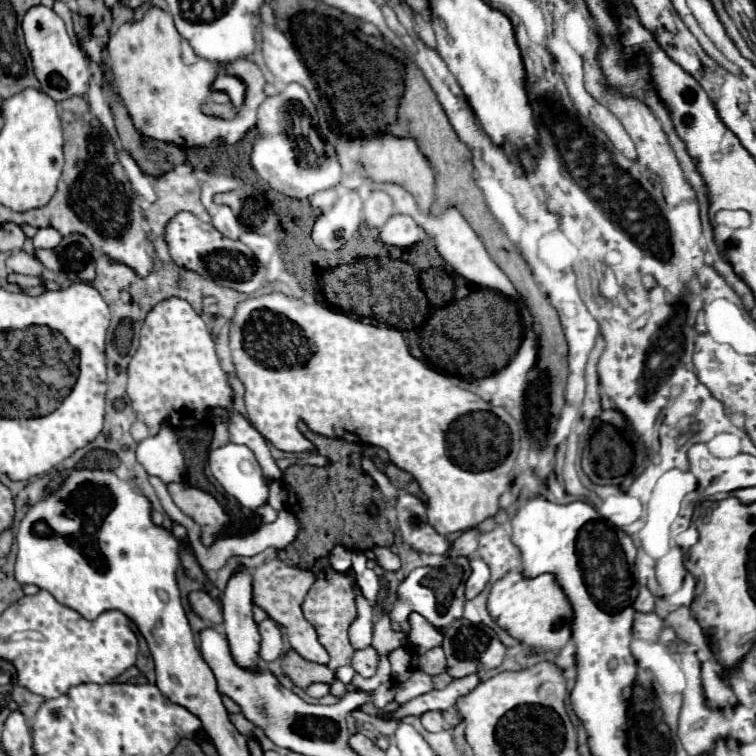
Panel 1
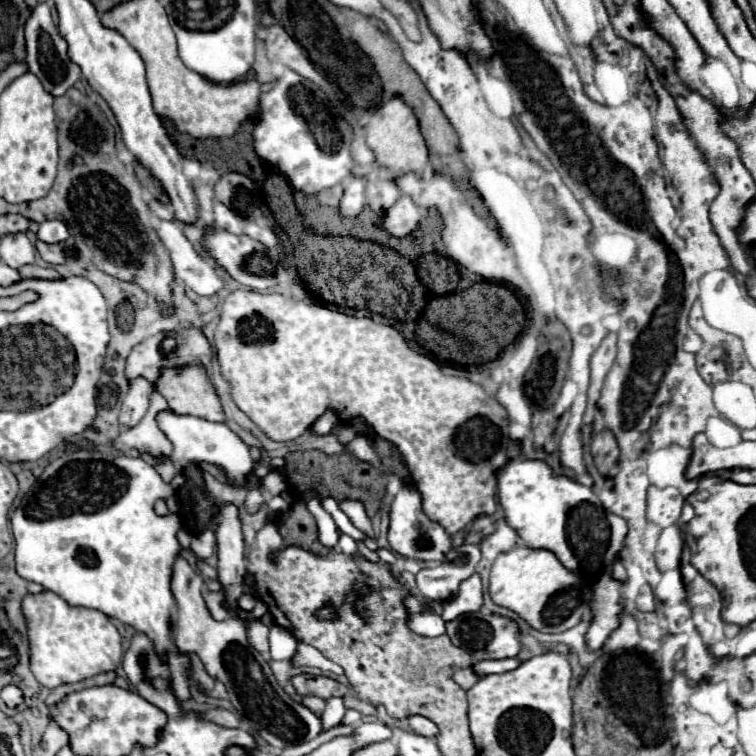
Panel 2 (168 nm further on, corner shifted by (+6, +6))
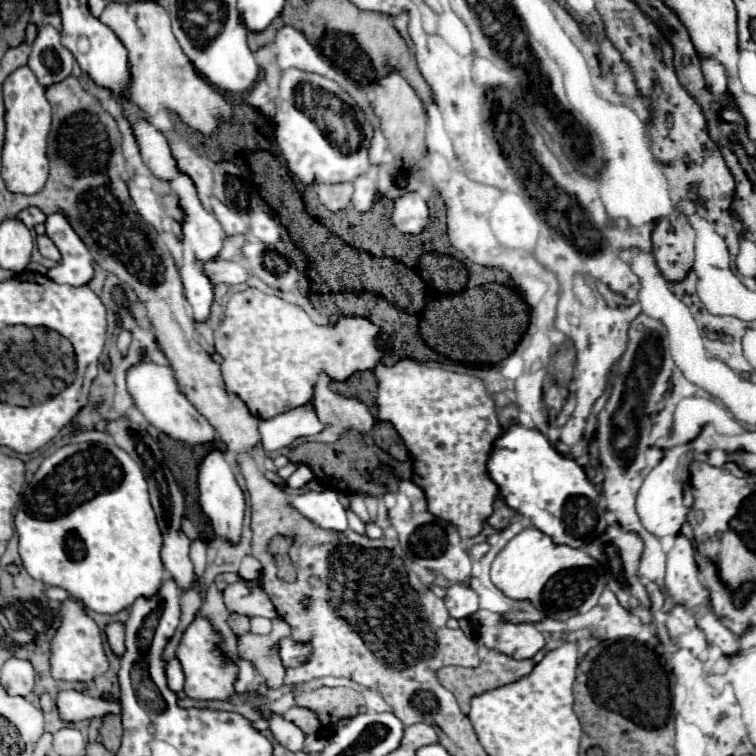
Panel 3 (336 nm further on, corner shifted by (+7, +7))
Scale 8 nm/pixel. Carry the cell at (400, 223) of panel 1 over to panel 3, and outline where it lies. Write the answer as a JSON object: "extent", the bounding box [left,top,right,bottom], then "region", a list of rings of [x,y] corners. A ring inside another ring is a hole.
{"extent":[391,192,429,234],"region":[[[417,192],[403,194],[395,200],[391,222],[403,234],[421,234],[429,222],[427,200]]]}

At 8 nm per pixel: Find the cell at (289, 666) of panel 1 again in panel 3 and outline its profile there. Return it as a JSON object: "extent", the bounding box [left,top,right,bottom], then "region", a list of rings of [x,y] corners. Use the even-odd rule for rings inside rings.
{"extent":[295,688,363,734],"region":[[[319,688],[295,696],[295,702],[297,706],[317,714],[323,734],[323,728],[329,730],[331,724],[339,722],[341,718],[353,718],[363,706],[363,696],[353,688]]]}

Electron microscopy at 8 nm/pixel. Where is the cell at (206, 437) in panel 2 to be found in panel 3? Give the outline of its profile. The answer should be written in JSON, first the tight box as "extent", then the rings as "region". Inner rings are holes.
{"extent":[127,360,215,444],"region":[[[143,360],[127,370],[127,390],[137,406],[137,410],[167,436],[185,444],[203,444],[215,440],[213,426],[193,408],[193,404],[181,394],[175,374],[169,364],[157,364],[153,360]]]}

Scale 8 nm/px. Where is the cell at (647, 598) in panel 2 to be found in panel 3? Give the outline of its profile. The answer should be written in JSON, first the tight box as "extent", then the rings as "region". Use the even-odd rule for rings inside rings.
{"extent":[647,582,665,612],"region":[[[649,582],[649,584],[647,584],[647,592],[649,592],[649,598],[651,598],[651,602],[653,602],[653,612],[661,610],[665,598],[663,598],[663,592],[659,590],[659,586],[653,584],[653,582]]]}

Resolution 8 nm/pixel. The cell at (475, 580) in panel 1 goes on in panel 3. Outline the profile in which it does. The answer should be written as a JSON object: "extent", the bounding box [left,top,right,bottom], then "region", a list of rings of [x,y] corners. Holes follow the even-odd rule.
{"extent":[445,584,479,618],"region":[[[453,584],[447,588],[445,606],[453,618],[467,618],[479,608],[477,592],[465,584]]]}

